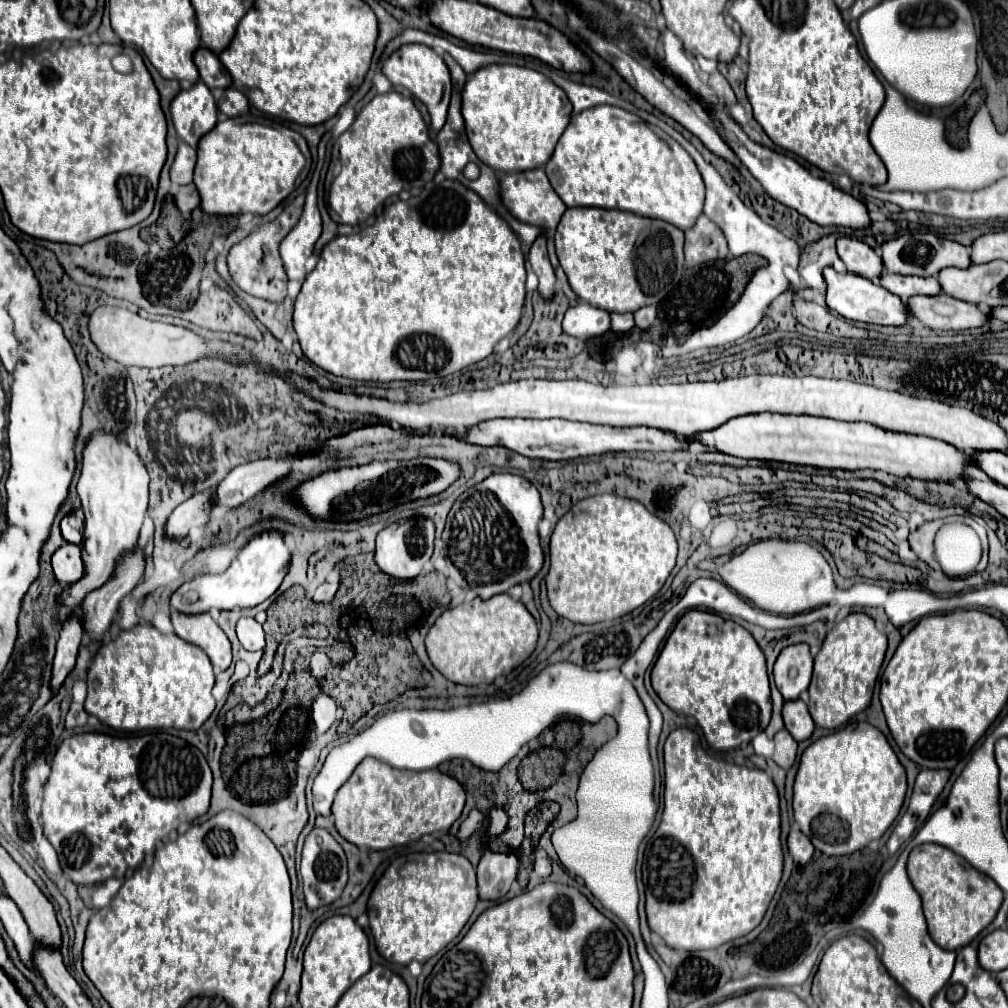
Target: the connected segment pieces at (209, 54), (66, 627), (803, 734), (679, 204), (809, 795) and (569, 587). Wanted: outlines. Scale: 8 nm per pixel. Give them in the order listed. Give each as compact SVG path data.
M197 47L197 51L193 53L193 61L199 69L203 83L209 89L227 89L231 85L231 75L227 73L227 69L223 67L223 63L213 51L205 47Z
M75 611L75 615L71 615L71 619L67 619L67 623L63 623L61 637L57 643L57 653L55 653L55 661L53 661L53 679L51 679L53 693L57 693L57 689L65 681L67 673L73 669L77 651L81 645L81 637L83 637L83 631L79 631L79 611Z
M801 699L795 701L787 701L783 705L783 721L785 721L785 729L797 739L797 741L805 741L811 737L813 733L813 719L809 715L807 705Z
M597 105L571 117L569 127L561 135L551 159L545 165L547 177L555 193L567 207L601 207L623 209L643 217L667 221L679 229L691 227L703 211L705 185L689 153L659 127L641 117L611 105Z
M847 723L803 751L793 785L793 817L821 853L851 855L889 829L905 793L905 769L885 735L869 723Z
M597 495L575 503L557 523L551 535L551 569L545 579L551 607L573 623L593 625L623 617L649 601L671 575L677 561L677 539L673 529L651 515L639 501L617 495Z

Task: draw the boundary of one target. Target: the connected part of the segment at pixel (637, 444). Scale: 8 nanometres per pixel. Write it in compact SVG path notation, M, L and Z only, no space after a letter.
M491 419L453 435L475 445L503 445L525 457L551 461L601 455L609 451L683 451L691 447L691 443L687 443L687 437L679 437L671 431L655 431L653 427L603 427L591 423L573 423L565 419Z

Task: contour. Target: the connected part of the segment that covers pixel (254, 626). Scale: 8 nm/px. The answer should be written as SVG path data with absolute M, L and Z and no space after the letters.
M241 617L237 623L237 637L241 645L249 651L259 651L265 647L265 633L255 617Z

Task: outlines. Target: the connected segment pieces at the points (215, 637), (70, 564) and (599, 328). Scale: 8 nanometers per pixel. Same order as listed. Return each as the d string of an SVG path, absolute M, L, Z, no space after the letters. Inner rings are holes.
M171 609L171 623L181 639L199 645L209 655L215 669L223 671L231 665L231 641L211 613L179 615L179 611Z
M63 543L51 557L53 573L61 585L71 585L83 577L81 547L75 543Z
M589 303L569 307L563 319L563 331L579 339L591 339L603 335L607 329L609 329L609 313Z

